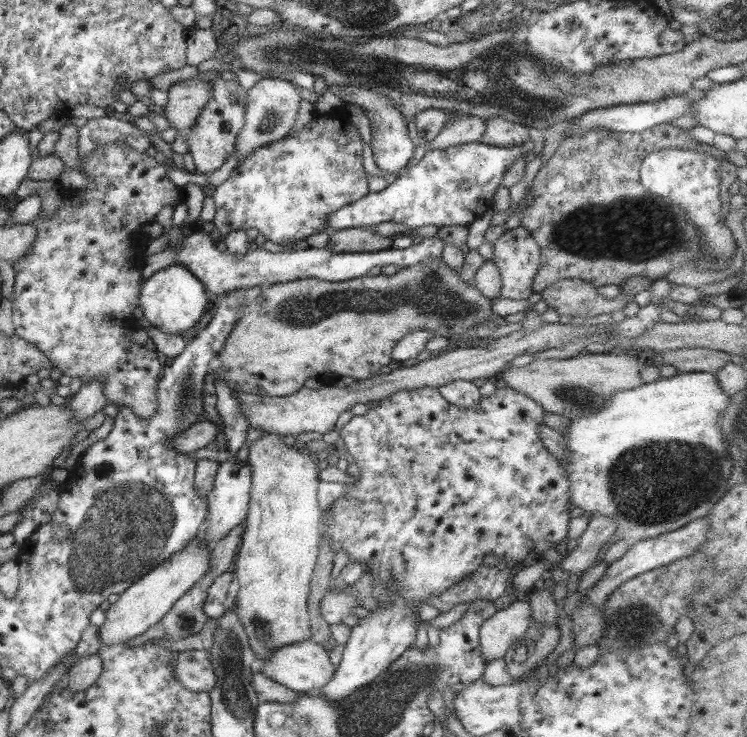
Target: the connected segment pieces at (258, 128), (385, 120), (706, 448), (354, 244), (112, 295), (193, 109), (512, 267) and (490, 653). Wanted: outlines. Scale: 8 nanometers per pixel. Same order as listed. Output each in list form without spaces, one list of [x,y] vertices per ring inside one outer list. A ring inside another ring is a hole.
[[[262,77],[246,91],[245,123],[235,139],[235,156],[239,159],[243,154],[251,152],[262,145],[279,140],[287,135],[295,122],[295,114],[301,98],[299,86],[278,78]]]
[[[333,86],[328,88],[335,95],[341,96],[346,94],[348,102],[359,106],[365,116],[369,120],[369,129],[371,132],[370,148],[372,150],[372,158],[377,168],[384,173],[400,172],[405,168],[409,159],[413,156],[414,146],[407,136],[407,120],[405,116],[393,106],[393,102],[389,98],[385,98],[379,92],[373,92],[369,88],[361,88],[355,86]]]
[[[681,372],[671,377],[643,383],[631,390],[611,393],[601,409],[575,417],[561,432],[567,455],[558,462],[569,482],[570,505],[577,513],[589,512],[615,521],[612,539],[637,542],[665,534],[707,515],[727,492],[731,464],[723,456],[725,440],[717,426],[717,415],[729,405],[731,396],[723,394],[714,373]]]
[[[365,228],[330,232],[325,248],[333,253],[374,252],[392,248],[392,237],[382,238]]]
[[[107,143],[101,145],[97,149],[87,153],[83,159],[80,160],[81,169],[83,168],[83,177],[85,178],[85,188],[79,190],[62,191],[62,200],[57,212],[51,218],[41,219],[41,216],[35,217],[30,221],[30,224],[35,228],[36,234],[30,246],[26,248],[25,253],[14,262],[13,267],[13,293],[11,294],[11,322],[14,326],[14,334],[29,342],[34,348],[37,348],[50,362],[55,370],[59,370],[63,376],[69,378],[80,378],[82,384],[89,384],[95,378],[103,378],[103,394],[107,398],[106,404],[113,404],[117,408],[125,406],[129,408],[137,418],[149,418],[153,416],[153,410],[157,408],[157,397],[155,397],[155,386],[159,374],[161,374],[161,364],[157,360],[155,352],[150,352],[131,342],[125,337],[125,328],[136,328],[136,324],[131,315],[135,306],[137,306],[137,297],[140,293],[139,287],[141,285],[142,276],[140,272],[144,266],[145,245],[150,241],[153,229],[155,227],[156,213],[161,208],[171,204],[173,207],[179,203],[179,192],[177,187],[167,178],[165,165],[159,164],[154,157],[150,157],[145,153],[139,153],[131,148],[127,143]],[[75,191],[81,191],[80,204],[74,206],[72,204],[72,197]]]
[[[186,79],[172,84],[167,89],[167,103],[163,107],[163,118],[171,128],[187,131],[197,120],[211,96],[211,80]]]
[[[519,226],[505,231],[493,247],[491,262],[501,276],[500,298],[527,299],[533,292],[532,281],[539,269],[539,246]]]
[[[515,600],[480,624],[479,648],[487,663],[502,658],[509,645],[523,636],[531,622],[529,615],[531,606],[527,600]]]

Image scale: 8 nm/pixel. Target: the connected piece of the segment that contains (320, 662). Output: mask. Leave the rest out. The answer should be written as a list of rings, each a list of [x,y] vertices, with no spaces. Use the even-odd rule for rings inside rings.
[[[310,640],[281,646],[269,654],[269,657],[265,659],[265,664],[256,665],[256,667],[266,678],[297,694],[318,693],[335,673],[335,667],[329,662],[328,652]]]

